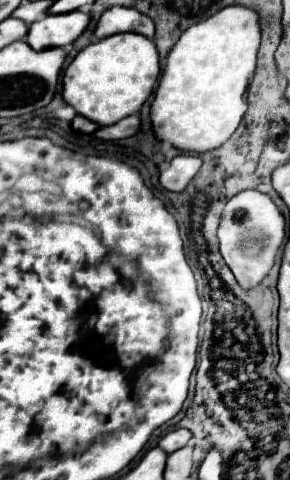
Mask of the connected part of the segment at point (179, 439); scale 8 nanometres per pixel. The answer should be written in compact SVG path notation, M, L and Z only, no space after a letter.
M175 429L175 431L169 431L165 437L161 437L159 447L161 447L165 453L171 453L171 451L175 451L175 449L185 447L189 439L191 439L191 433L189 433L187 429Z

